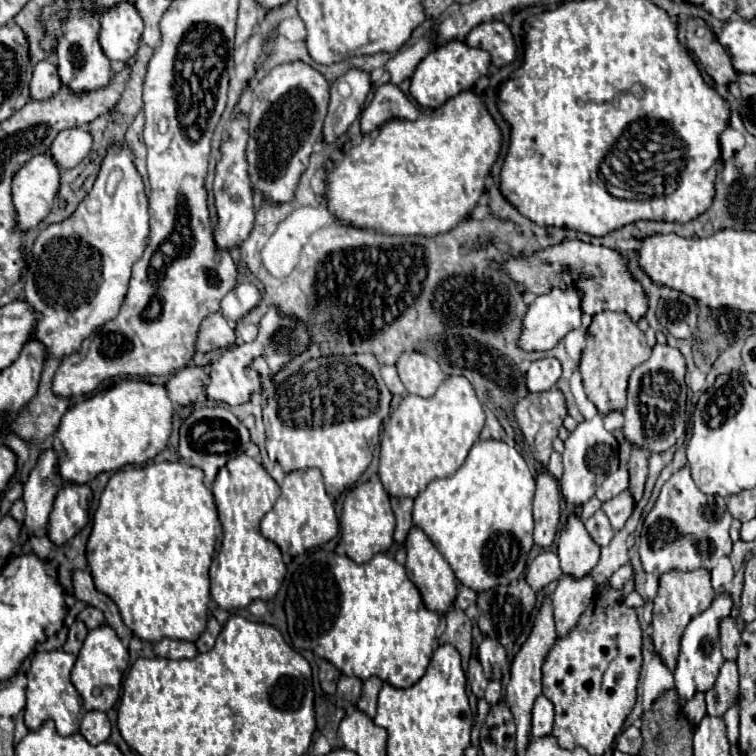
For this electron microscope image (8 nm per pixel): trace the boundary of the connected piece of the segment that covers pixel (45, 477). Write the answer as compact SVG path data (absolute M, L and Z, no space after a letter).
M44 450L30 472L28 482L24 484L24 496L22 496L26 504L24 524L30 528L30 532L48 526L48 516L60 488L62 488L62 480L58 472L56 452Z

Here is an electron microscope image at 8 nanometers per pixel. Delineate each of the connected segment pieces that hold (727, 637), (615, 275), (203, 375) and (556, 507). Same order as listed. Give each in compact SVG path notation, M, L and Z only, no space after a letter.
M724 618L720 624L720 644L722 644L724 658L736 660L738 646L740 646L740 632L738 632L736 622L732 618Z
M564 240L562 244L550 246L528 258L512 258L504 264L504 270L512 276L512 280L516 280L534 294L546 294L554 286L580 288L584 292L582 312L590 316L602 310L614 310L614 312L628 312L630 318L638 322L648 310L648 296L642 284L630 274L628 260L612 248L594 246L580 240Z
M186 366L174 376L170 376L166 388L172 402L186 406L186 404L192 404L196 398L204 398L206 384L208 384L208 368Z
M544 472L536 478L536 496L534 496L534 542L542 548L550 546L560 520L560 486L558 480Z

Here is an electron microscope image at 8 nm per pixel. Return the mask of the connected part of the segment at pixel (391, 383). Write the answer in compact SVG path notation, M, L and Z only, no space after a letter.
M382 366L382 378L384 378L384 382L386 382L386 386L392 394L404 394L406 392L406 388L400 382L398 372L396 372L394 366Z

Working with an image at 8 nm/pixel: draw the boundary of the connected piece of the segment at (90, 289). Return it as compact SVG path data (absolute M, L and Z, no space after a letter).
M122 144L108 146L94 188L88 192L88 196L80 202L80 206L68 220L52 224L40 232L34 250L28 258L24 300L36 312L42 314L42 318L36 324L34 338L44 342L48 358L62 358L80 350L84 338L88 338L96 328L100 328L118 314L126 298L132 266L140 260L148 244L148 220L148 196L144 192L142 176L134 166L132 150Z

